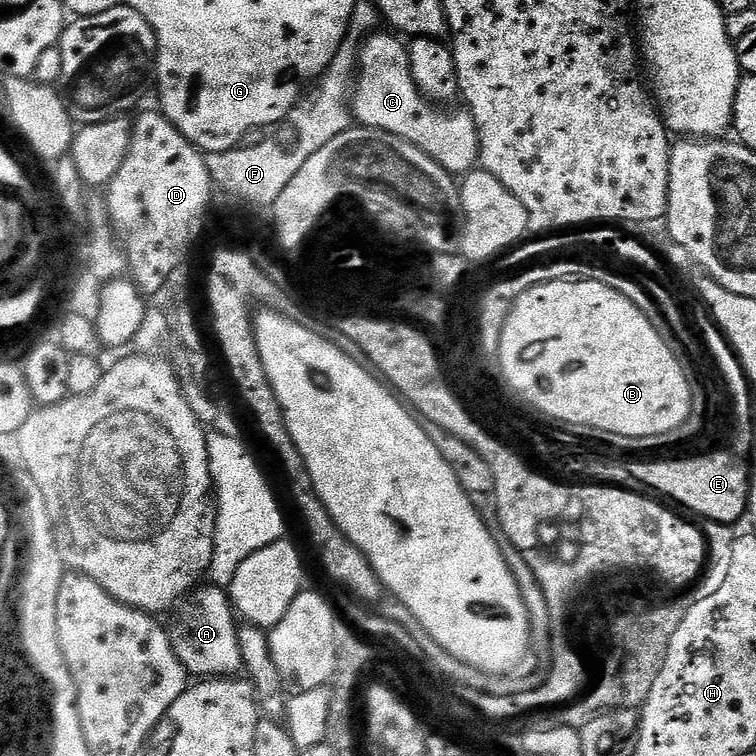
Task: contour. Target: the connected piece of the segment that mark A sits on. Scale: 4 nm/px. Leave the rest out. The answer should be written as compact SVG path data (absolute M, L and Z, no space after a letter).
M215 586L207 587L197 587L175 609L176 617L172 620L172 628L170 627L172 649L180 659L180 665L193 677L232 678L242 668L242 654L238 646L238 620L234 615L229 593Z

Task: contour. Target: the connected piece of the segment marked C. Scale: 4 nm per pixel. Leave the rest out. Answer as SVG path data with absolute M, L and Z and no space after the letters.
M377 31L367 37L359 49L358 75L350 100L355 119L365 128L389 132L418 146L422 154L434 158L434 162L448 172L467 174L473 171L480 158L480 139L472 113L467 110L447 112L444 109L447 107L437 106L424 96L410 70L408 44L399 35L388 32Z

